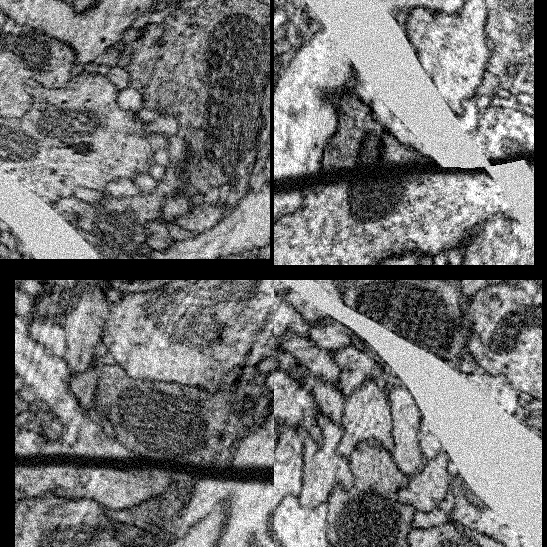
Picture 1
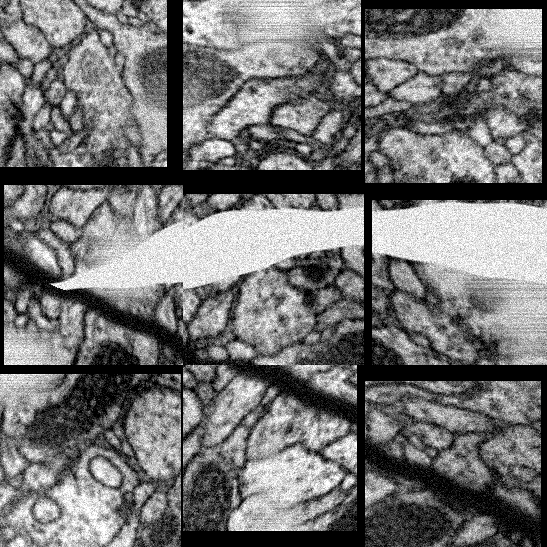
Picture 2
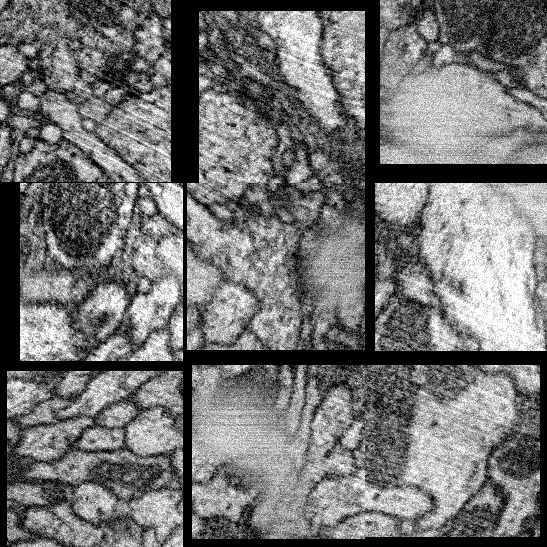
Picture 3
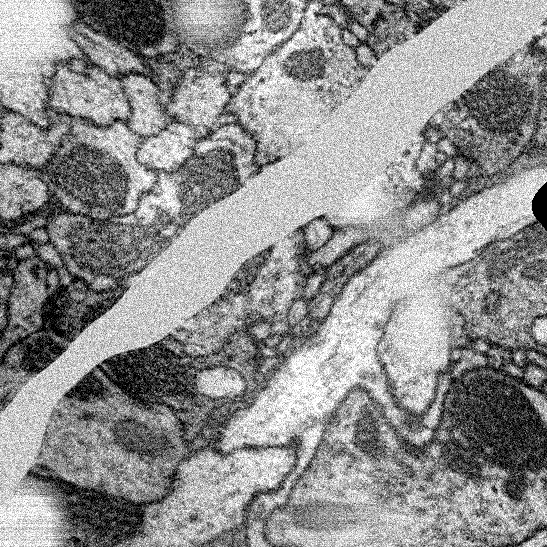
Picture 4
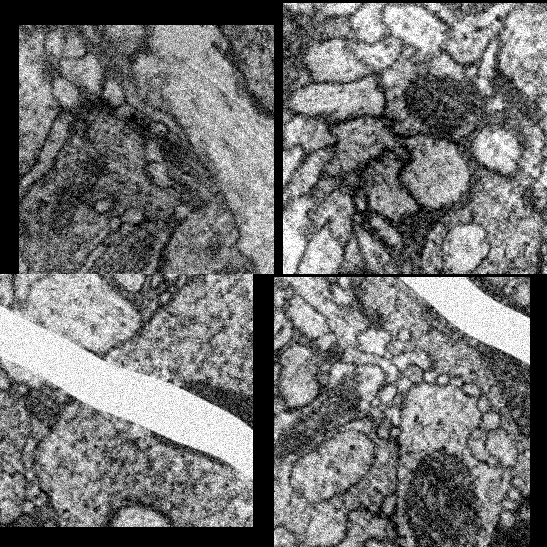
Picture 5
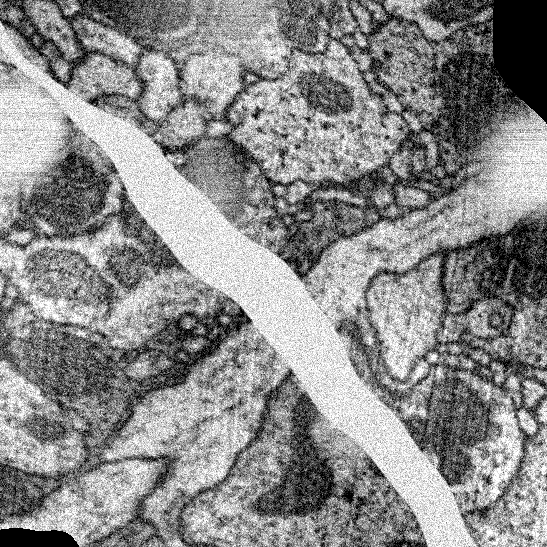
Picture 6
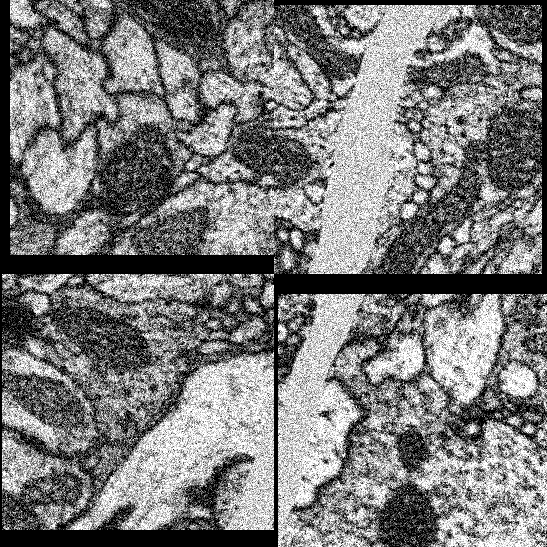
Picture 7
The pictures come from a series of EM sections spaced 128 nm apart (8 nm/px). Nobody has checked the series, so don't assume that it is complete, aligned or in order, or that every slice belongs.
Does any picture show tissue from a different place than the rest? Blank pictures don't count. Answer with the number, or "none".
2

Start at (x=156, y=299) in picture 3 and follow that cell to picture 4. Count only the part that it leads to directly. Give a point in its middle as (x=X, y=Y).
(x=105, y=52)

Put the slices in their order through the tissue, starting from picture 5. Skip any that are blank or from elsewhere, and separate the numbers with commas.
5, 7, 1, 6, 4, 3

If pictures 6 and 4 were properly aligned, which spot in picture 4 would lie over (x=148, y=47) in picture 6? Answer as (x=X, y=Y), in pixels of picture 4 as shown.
(x=119, y=45)

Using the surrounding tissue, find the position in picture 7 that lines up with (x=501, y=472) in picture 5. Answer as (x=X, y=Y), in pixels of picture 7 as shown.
(x=310, y=210)

